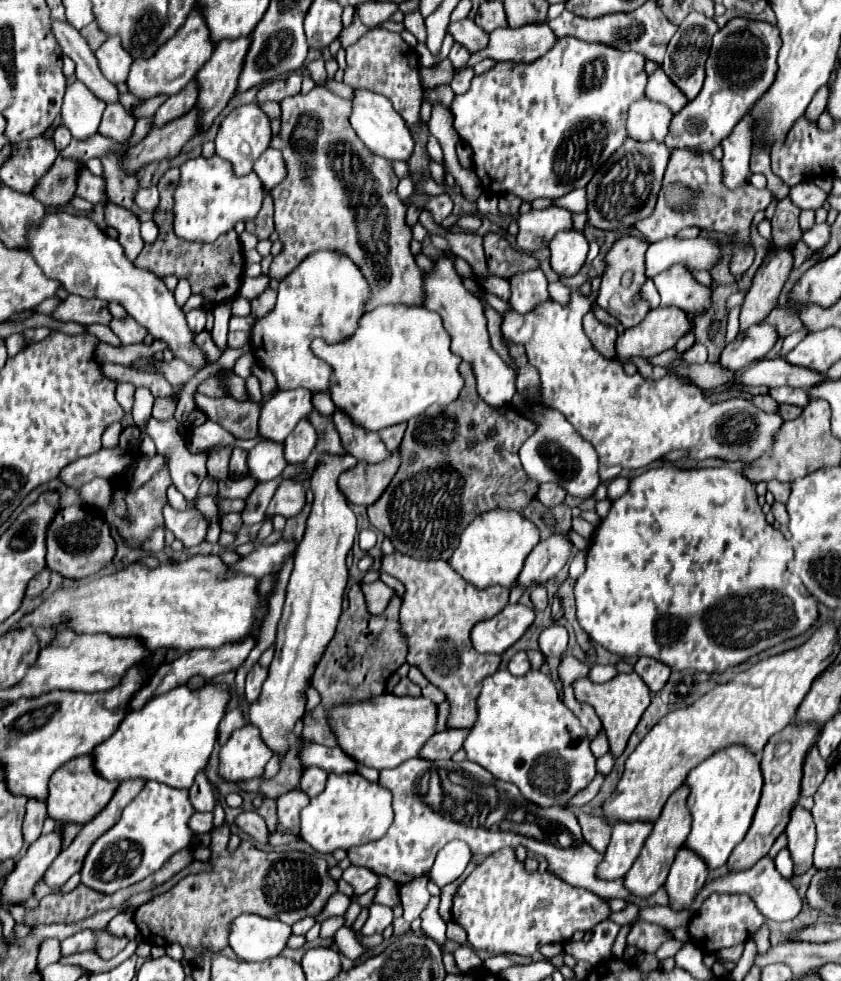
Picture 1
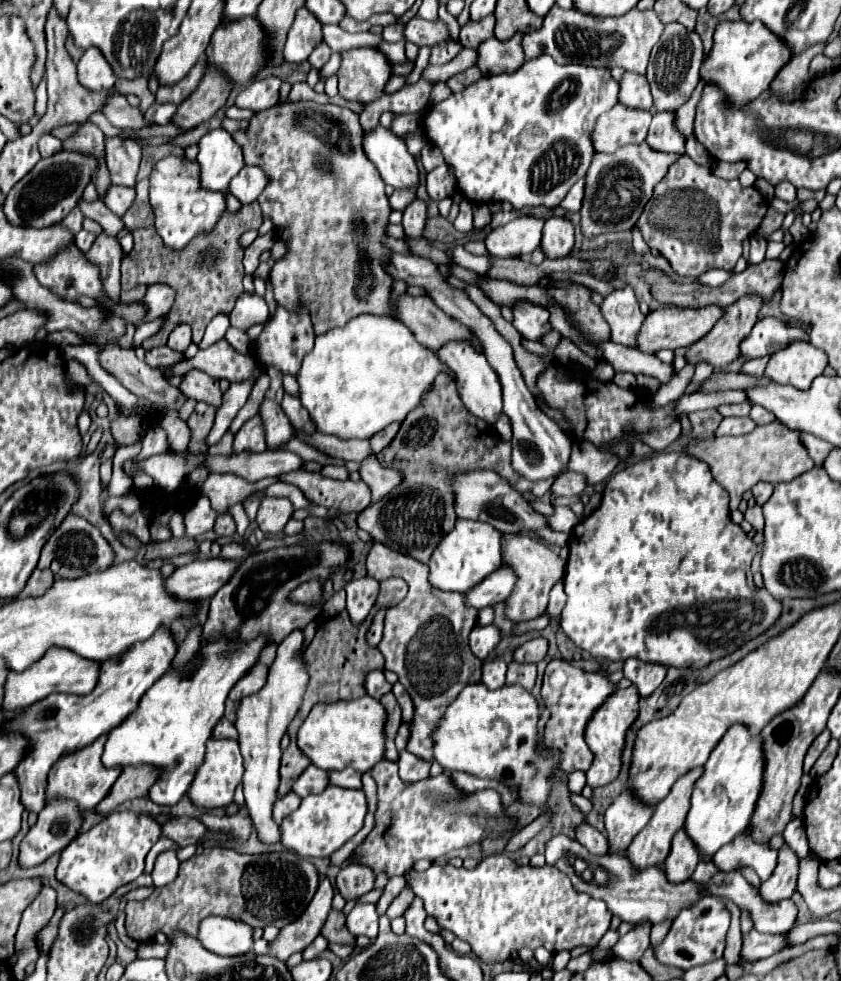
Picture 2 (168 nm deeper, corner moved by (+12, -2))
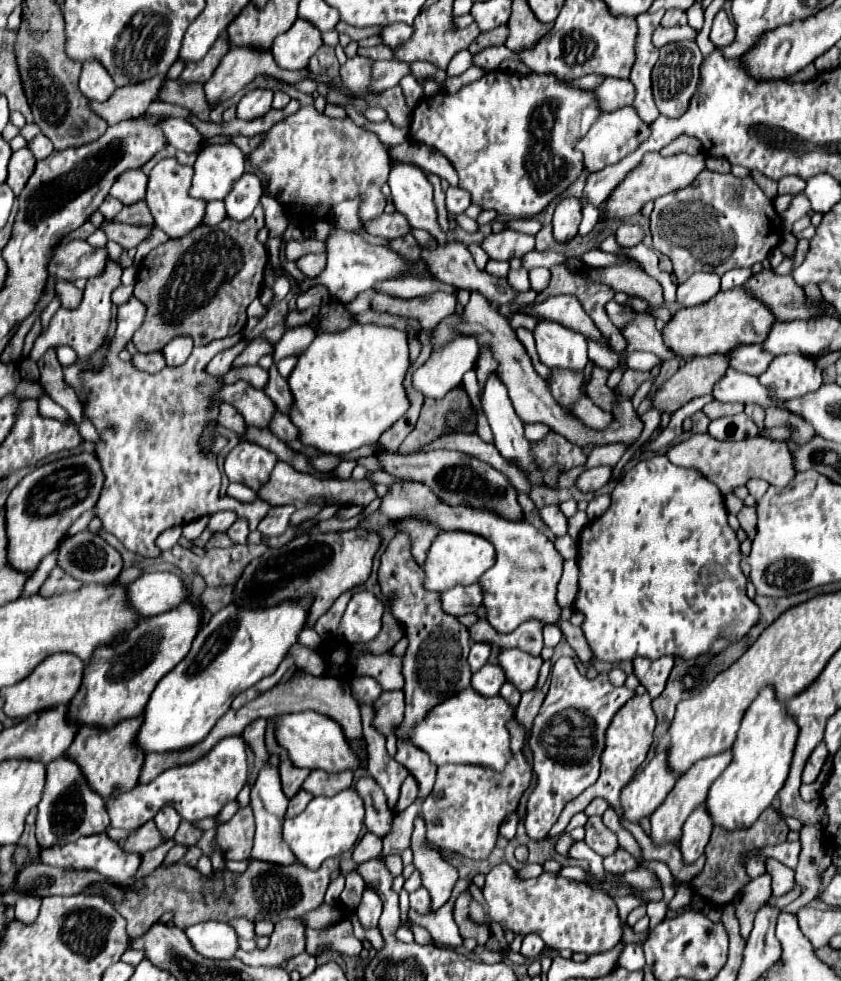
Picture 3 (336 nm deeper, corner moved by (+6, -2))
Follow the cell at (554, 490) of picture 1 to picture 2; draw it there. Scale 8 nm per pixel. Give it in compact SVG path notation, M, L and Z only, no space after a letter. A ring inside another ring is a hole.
M564 471L564 475L560 475L560 479L552 483L550 493L562 495L562 497L576 497L584 487L586 487L586 477L582 473Z

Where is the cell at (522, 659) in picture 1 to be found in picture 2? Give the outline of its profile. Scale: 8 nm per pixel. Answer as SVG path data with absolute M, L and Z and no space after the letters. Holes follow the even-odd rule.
M490 661L482 667L482 683L488 689L498 689L506 683L506 663L504 661Z

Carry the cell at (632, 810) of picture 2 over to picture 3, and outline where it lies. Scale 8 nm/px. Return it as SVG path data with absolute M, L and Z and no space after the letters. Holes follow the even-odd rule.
M668 751L656 753L644 769L632 777L628 785L620 791L620 801L624 807L624 819L638 823L638 819L648 817L672 791L678 775L668 767Z

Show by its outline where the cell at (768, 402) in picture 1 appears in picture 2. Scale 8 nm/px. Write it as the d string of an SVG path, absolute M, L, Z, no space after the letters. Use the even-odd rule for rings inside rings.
M736 403L736 405L720 405L718 411L724 417L746 417L750 413L750 403Z

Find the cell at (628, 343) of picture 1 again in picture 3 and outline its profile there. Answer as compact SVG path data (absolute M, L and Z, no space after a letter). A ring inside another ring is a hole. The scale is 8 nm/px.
M732 287L728 291L720 291L708 303L698 307L682 307L664 327L664 343L680 357L698 357L698 355L724 355L742 343L762 343L770 333L776 317L772 311L746 293L746 287Z

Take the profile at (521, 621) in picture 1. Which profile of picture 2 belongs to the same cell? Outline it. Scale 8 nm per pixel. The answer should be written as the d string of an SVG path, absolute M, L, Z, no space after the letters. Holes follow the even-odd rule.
M476 625L470 633L470 649L478 659L486 659L490 655L490 651L494 651L494 647L502 641L502 631L496 625Z

